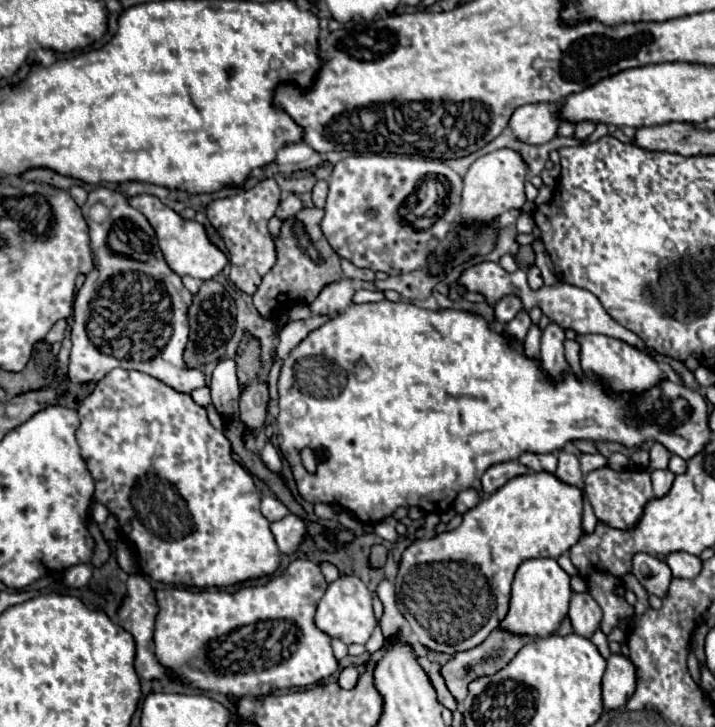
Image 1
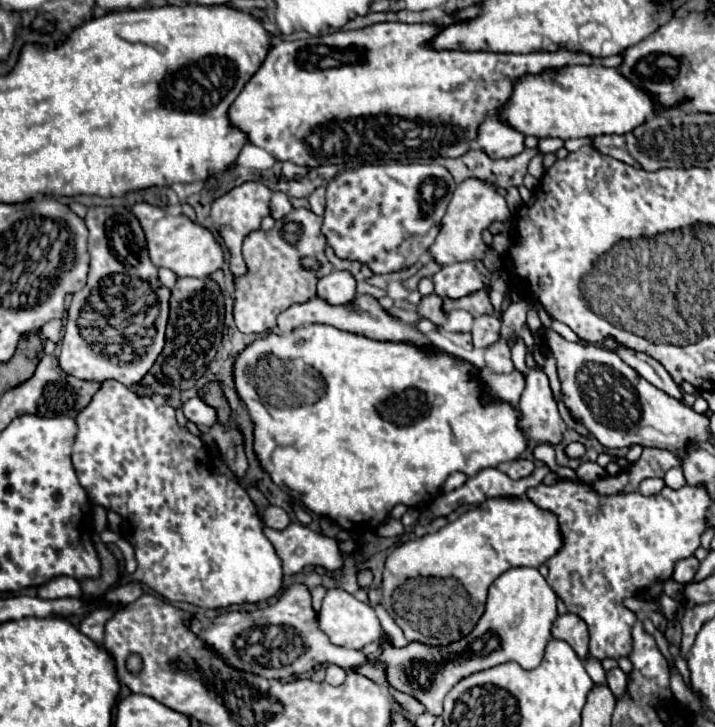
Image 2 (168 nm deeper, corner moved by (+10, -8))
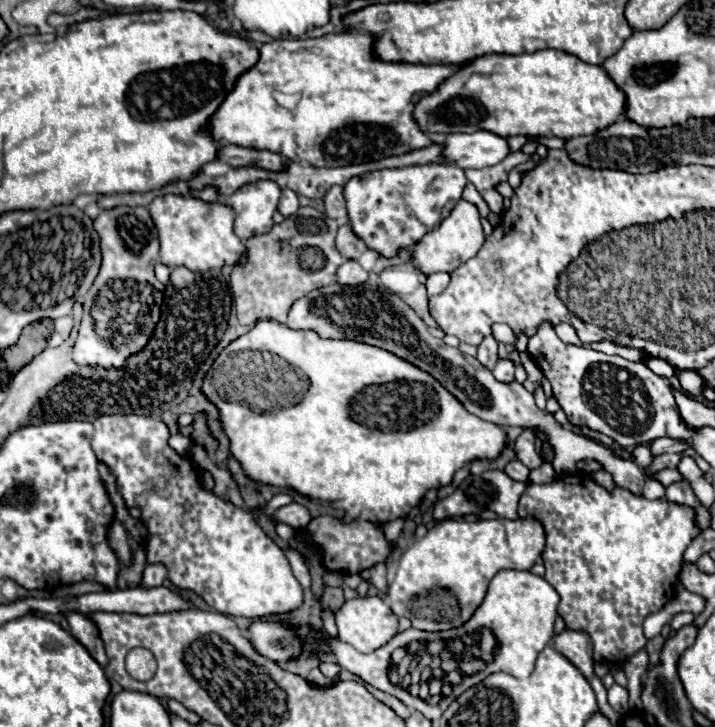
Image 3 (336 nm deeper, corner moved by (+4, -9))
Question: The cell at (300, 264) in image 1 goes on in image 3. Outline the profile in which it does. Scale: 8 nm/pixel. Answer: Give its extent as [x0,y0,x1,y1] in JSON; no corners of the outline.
[231,208,345,326]

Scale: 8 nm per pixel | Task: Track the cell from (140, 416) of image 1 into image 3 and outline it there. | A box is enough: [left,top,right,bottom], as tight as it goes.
[91,414,303,618]

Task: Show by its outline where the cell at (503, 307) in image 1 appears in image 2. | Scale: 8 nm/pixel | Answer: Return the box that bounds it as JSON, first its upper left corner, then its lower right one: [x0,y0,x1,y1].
[471,315,501,349]

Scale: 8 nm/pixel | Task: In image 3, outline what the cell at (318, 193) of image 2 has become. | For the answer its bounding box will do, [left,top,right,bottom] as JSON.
[325,186,347,222]

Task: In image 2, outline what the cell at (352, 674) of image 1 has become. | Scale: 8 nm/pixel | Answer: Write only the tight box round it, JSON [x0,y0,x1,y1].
[325,665,345,685]

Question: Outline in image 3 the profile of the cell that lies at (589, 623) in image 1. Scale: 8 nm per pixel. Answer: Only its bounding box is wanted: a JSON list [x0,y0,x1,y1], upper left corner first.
[553,628,593,680]

